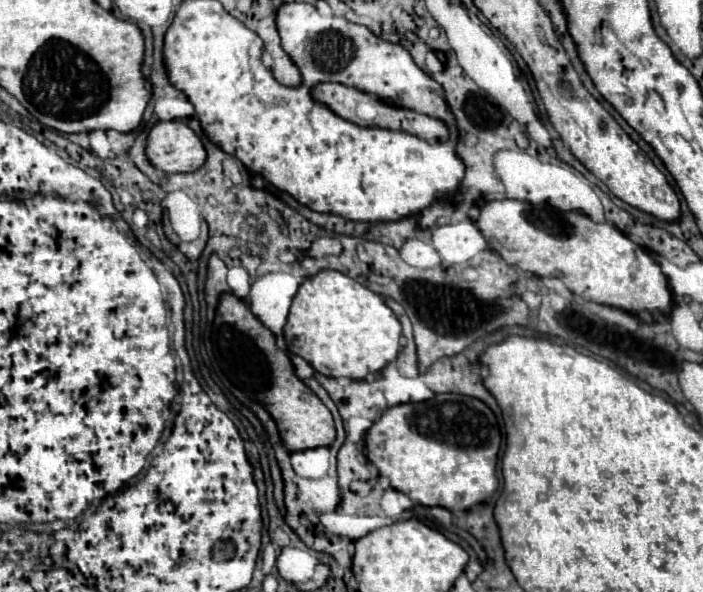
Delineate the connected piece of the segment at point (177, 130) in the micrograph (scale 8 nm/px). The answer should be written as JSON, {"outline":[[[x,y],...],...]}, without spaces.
{"outline":[[[181,120],[156,122],[148,132],[144,152],[150,164],[166,174],[194,172],[207,156],[199,137]]]}

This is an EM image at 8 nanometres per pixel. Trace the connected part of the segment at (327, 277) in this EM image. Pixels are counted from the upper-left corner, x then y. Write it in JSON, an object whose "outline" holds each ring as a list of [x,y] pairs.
{"outline":[[[320,270],[300,284],[296,298],[292,298],[288,322],[284,326],[284,340],[292,354],[304,358],[316,372],[324,376],[344,376],[350,380],[360,380],[368,374],[376,374],[386,364],[396,360],[400,334],[402,326],[394,312],[384,304],[384,298],[336,270]]]}

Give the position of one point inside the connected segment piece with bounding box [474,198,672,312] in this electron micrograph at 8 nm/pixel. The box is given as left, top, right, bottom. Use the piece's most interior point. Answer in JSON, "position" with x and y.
{"position":[596,261]}

